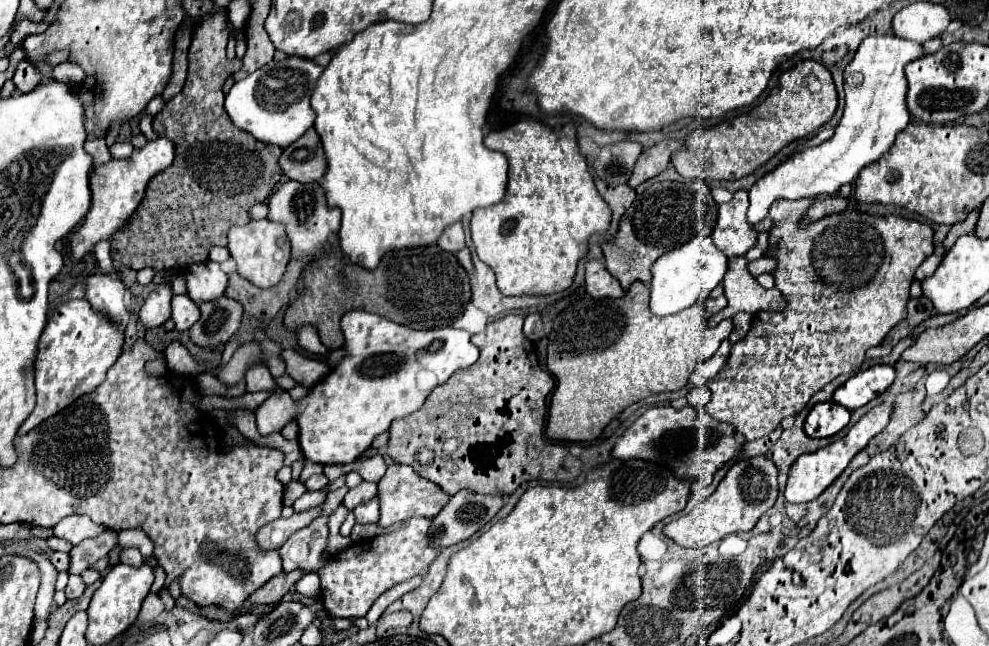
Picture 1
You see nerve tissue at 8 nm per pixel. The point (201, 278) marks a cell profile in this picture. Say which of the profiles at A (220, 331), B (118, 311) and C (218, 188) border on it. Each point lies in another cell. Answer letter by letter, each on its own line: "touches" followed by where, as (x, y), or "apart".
A: touches (211, 300)
B: apart
C: touches (195, 264)

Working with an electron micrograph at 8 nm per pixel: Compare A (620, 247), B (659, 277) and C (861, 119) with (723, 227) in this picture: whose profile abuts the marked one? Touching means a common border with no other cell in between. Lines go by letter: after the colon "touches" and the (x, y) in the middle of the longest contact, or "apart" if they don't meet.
A: touches (716, 220)
B: touches (718, 247)
C: touches (748, 209)

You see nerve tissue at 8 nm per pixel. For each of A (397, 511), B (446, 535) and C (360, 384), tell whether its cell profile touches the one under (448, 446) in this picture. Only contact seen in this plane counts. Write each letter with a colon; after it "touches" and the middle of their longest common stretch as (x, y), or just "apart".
A: touches (424, 477)
B: touches (479, 492)
C: touches (441, 384)

